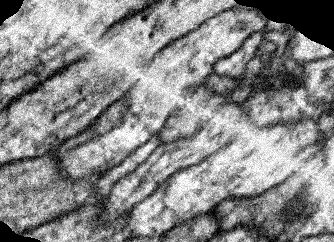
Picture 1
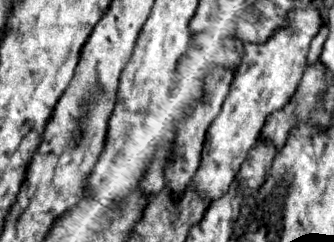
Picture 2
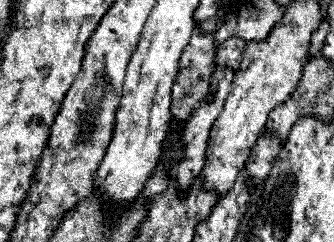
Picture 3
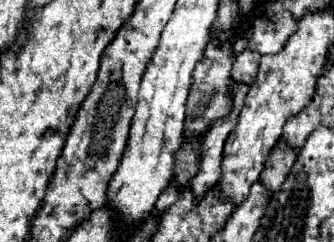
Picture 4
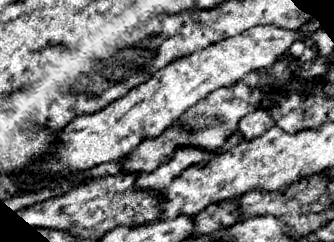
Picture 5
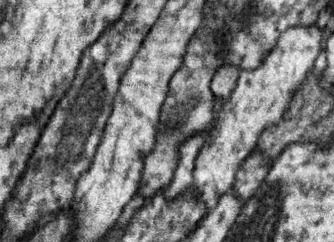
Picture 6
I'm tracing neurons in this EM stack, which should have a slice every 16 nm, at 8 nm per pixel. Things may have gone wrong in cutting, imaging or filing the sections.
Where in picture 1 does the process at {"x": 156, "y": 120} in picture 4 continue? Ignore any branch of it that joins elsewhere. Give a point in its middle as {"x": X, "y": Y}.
{"x": 133, "y": 120}

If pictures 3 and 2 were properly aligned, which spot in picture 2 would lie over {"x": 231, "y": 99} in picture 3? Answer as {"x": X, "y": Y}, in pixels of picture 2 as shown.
{"x": 229, "y": 101}

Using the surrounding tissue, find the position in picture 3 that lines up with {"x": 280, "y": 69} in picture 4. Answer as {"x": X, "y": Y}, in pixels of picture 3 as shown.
{"x": 264, "y": 56}

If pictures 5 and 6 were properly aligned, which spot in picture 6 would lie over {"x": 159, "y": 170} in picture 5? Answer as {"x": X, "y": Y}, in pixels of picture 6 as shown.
{"x": 176, "y": 175}

